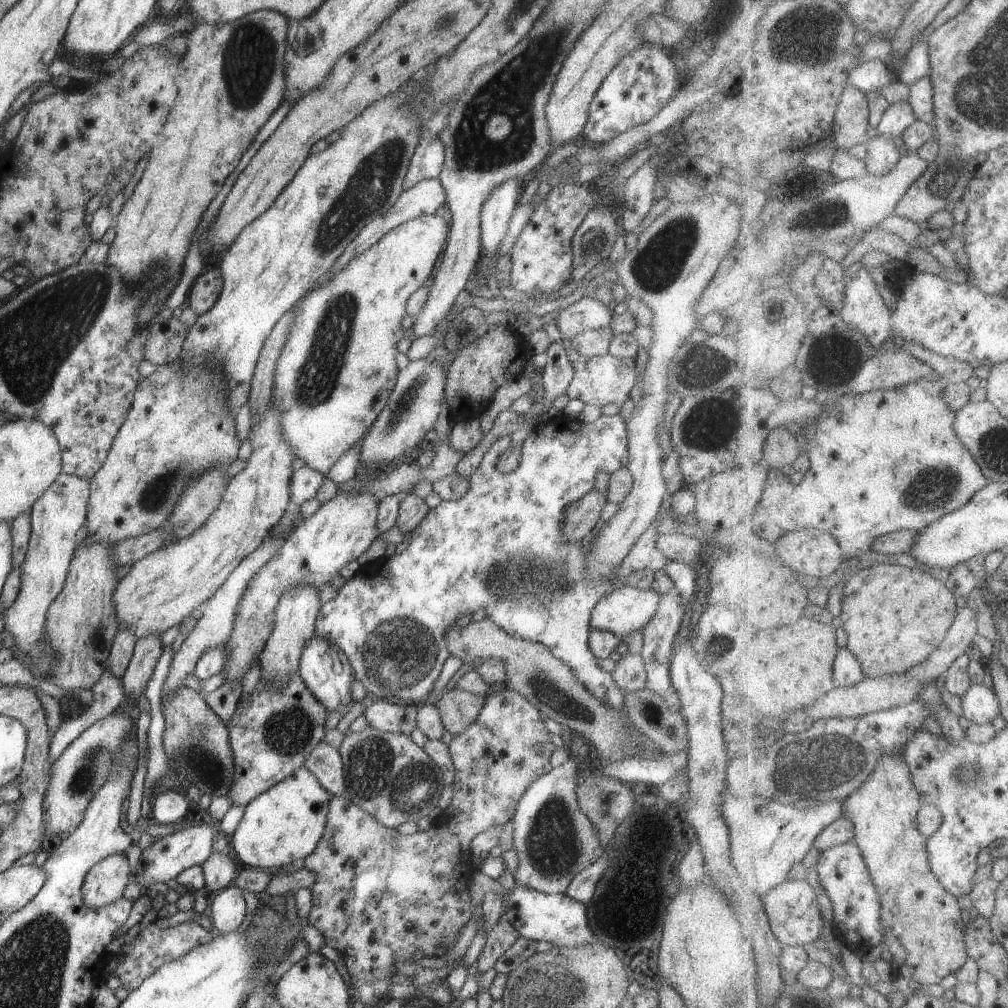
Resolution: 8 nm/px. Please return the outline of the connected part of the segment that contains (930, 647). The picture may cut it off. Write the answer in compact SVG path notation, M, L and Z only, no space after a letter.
M878 563L872 568L864 569L860 571L845 588L845 600L844 605L844 628L849 636L848 646L850 650L856 654L856 656L862 661L864 672L867 677L887 677L892 675L903 675L910 673L916 666L924 664L931 656L943 645L943 642L947 640L948 633L951 632L951 628L957 621L960 606L956 606L957 594L954 594L946 582L938 580L927 571L920 569L911 569L902 565L891 565Z

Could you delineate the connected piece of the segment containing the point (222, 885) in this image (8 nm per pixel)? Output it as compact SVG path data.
M213 853L201 865L205 877L204 893L208 896L233 885L239 869L232 859L231 855Z

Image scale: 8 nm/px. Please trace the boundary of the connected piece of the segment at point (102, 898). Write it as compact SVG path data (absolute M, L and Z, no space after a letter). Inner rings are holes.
M125 853L109 855L85 875L83 902L88 909L109 909L124 893L132 880L132 868Z

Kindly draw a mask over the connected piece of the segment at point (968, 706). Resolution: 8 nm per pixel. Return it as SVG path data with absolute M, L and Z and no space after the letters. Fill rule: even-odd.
M991 681L973 684L962 702L963 716L973 723L994 723L1003 714L1001 698Z

